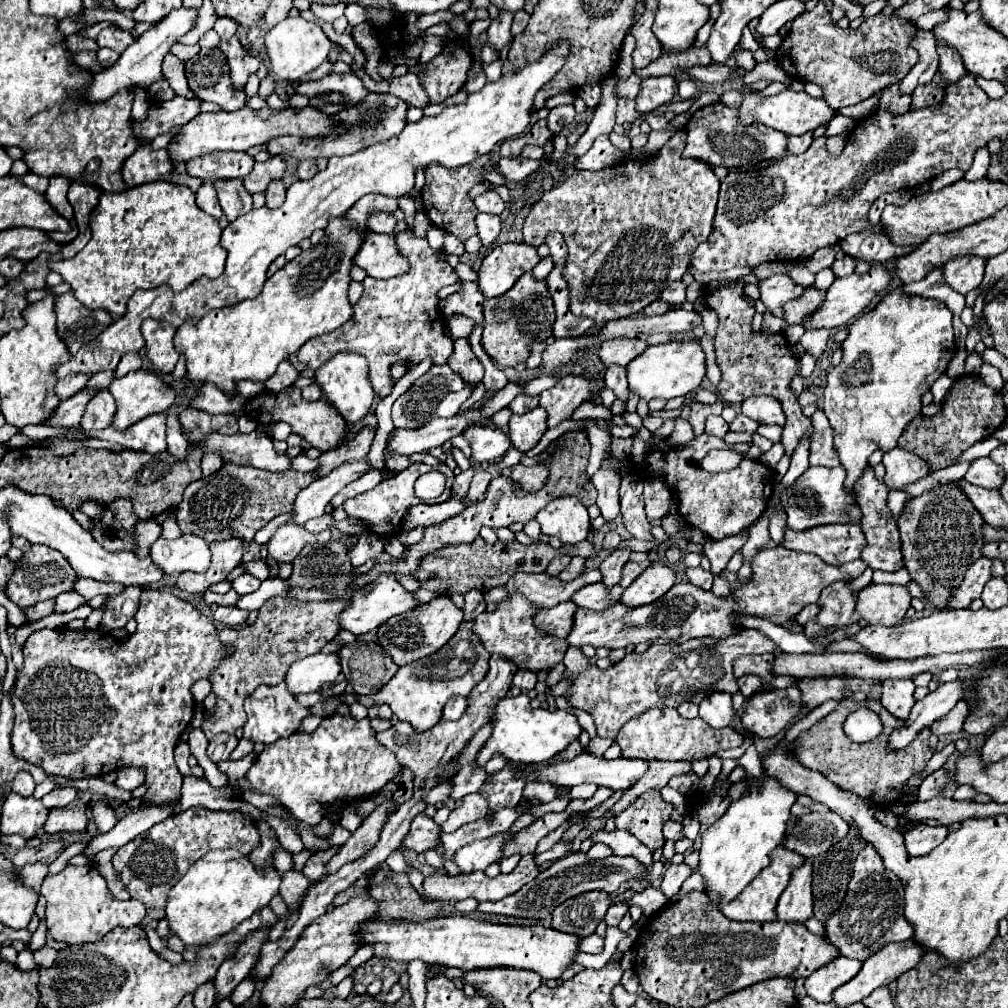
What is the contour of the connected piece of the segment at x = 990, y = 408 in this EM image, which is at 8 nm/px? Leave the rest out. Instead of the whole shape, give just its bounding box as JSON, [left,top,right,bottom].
[898,374,1006,472]

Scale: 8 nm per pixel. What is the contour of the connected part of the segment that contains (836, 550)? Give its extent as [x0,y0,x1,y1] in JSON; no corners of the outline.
[782,524,864,564]

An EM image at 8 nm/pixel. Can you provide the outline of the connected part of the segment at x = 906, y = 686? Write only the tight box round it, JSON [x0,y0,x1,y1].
[880,678,914,720]

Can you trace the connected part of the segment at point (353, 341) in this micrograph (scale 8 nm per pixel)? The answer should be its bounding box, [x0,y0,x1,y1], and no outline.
[298,230,460,398]

